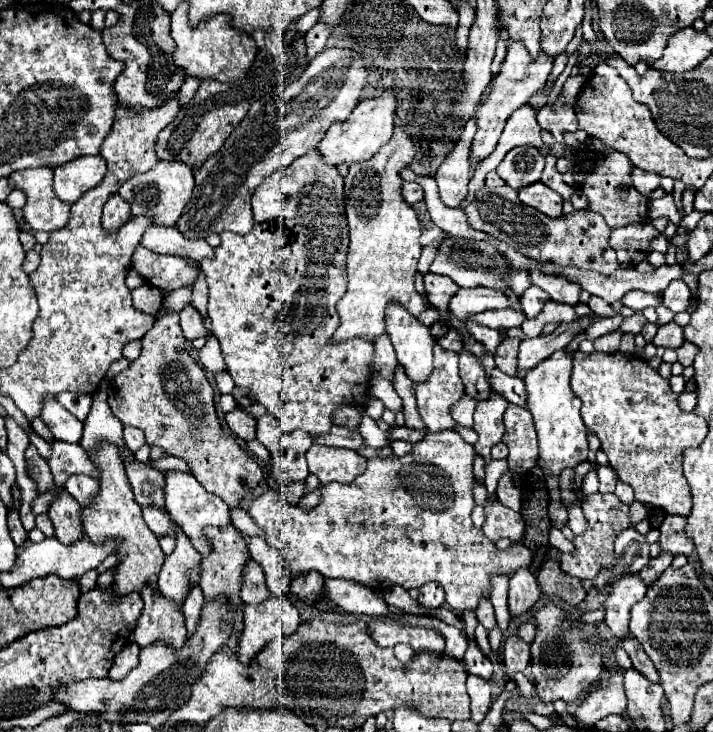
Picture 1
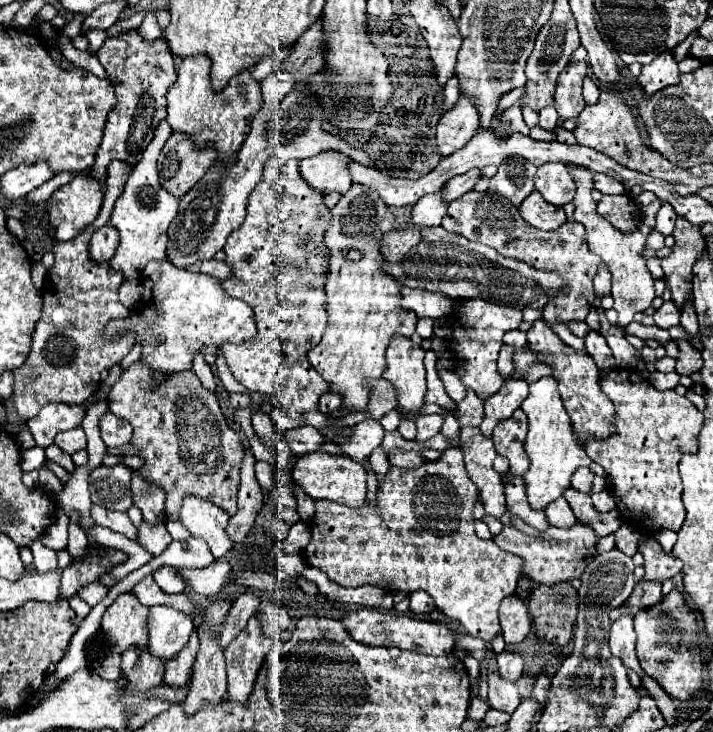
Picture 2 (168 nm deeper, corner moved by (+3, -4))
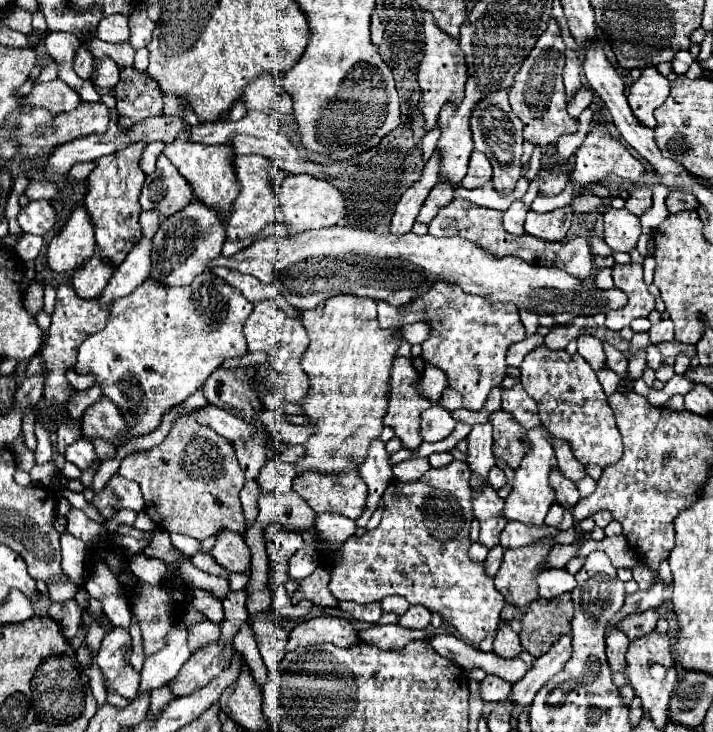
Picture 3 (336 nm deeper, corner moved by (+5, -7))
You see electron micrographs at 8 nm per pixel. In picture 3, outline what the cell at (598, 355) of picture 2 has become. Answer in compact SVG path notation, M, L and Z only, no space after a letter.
M601 369L601 373L597 373L597 377L599 377L599 383L601 383L601 387L603 387L603 391L607 393L607 395L611 395L611 393L615 393L617 391L617 387L619 387L619 377L615 375L615 371L611 371L611 369Z

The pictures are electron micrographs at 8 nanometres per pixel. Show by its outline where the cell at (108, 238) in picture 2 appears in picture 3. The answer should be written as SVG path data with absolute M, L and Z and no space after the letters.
M93 255L85 267L73 273L73 287L75 293L83 299L97 299L111 279L111 265L107 265L99 255Z

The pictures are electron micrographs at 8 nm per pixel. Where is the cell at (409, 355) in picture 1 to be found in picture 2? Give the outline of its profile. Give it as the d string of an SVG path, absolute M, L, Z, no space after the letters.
M395 336L389 342L383 378L391 380L391 384L397 388L401 410L415 412L423 406L423 396L427 392L423 356L425 350L421 346L413 346L411 338L407 336Z

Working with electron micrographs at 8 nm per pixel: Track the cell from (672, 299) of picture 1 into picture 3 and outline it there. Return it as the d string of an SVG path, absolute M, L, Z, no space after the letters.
M661 319L657 325L653 325L649 329L649 339L653 345L663 343L663 341L671 341L671 339L675 339L673 335L675 335L675 331L673 331L671 319Z

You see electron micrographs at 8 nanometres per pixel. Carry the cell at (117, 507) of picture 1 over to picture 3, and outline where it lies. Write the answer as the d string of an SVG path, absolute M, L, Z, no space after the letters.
M113 627L113 631L103 637L97 659L93 659L93 663L97 663L99 671L103 673L105 689L119 693L127 701L135 699L139 689L139 673L123 659L129 647L129 633L121 627Z

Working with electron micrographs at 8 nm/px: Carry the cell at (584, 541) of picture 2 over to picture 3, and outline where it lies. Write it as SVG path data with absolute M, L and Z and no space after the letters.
M527 545L519 549L507 549L501 569L495 577L495 587L503 591L505 603L519 609L537 599L535 577L539 575L541 561L551 551L551 545Z

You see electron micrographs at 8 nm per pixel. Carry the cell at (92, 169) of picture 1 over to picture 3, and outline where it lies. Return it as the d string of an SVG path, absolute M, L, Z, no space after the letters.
M77 207L61 233L53 237L47 251L47 263L55 273L71 273L95 255L93 225L83 207Z

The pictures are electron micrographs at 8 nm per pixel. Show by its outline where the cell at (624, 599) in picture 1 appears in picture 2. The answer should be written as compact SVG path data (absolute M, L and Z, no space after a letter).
M621 616L611 624L609 636L611 652L623 660L627 668L633 668L637 674L642 672L635 656L635 630L633 630L633 616Z

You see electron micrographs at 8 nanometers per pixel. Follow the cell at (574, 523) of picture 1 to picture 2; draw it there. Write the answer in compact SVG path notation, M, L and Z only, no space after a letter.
M561 496L561 498L557 498L555 502L551 502L547 508L545 508L545 512L547 512L547 520L549 520L549 524L551 526L559 526L559 528L569 528L569 526L573 526L575 524L575 514L573 514L573 510L571 510L571 506L567 504L567 500Z

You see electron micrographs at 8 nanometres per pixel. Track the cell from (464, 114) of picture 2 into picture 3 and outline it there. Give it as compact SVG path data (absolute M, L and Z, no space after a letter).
M433 153L433 157L429 159L429 163L425 165L423 169L423 175L417 183L413 183L399 199L397 207L395 207L395 215L391 219L391 225L389 225L389 231L393 235L403 235L407 231L411 231L413 223L415 223L415 217L425 201L425 197L429 195L429 191L433 189L433 185L437 181L441 181L439 177L439 153Z

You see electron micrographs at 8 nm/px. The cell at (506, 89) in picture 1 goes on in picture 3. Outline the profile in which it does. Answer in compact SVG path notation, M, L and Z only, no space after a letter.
M439 181L433 189L431 189L431 193L427 195L427 199L425 199L425 203L423 203L423 207L421 207L421 211L419 211L419 215L417 215L417 221L419 223L429 223L435 215L437 215L437 211L441 209L441 207L445 207L451 199L453 199L453 185L451 183L445 183L445 181Z

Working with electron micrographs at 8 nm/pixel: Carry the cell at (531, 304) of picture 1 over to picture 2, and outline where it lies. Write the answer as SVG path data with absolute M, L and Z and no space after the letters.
M541 318L533 322L531 330L527 330L527 340L535 352L549 354L549 356L541 356L541 362L547 362L553 366L553 378L557 378L557 382L559 382L559 392L561 392L565 410L571 416L579 442L583 444L583 440L589 434L597 436L597 438L607 438L609 434L613 434L615 410L613 410L613 404L609 402L609 398L599 388L599 368L595 366L593 358L587 352L579 352L579 350L573 350L567 344L563 344Z

